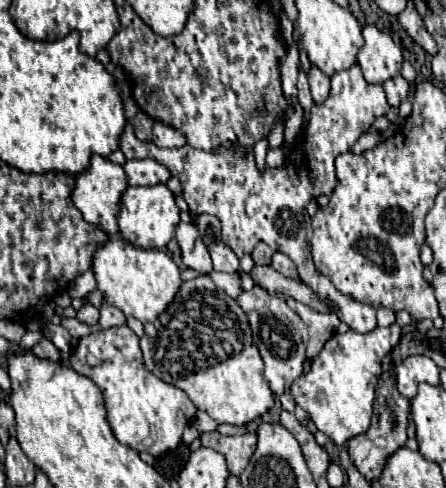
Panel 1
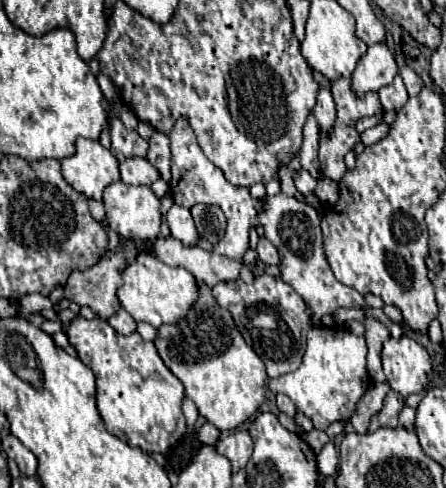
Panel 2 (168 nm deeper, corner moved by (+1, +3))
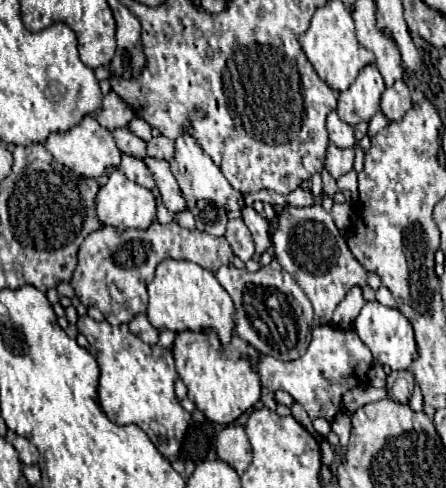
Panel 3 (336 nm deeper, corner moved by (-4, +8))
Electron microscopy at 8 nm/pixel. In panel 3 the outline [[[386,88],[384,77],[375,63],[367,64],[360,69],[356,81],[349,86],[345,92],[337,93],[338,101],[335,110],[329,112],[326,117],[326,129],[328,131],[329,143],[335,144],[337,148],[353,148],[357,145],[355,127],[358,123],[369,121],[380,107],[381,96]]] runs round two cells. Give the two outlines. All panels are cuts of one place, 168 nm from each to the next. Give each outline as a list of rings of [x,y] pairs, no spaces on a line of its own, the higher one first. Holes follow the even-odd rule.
[[[376,64],[363,66],[356,81],[345,92],[337,93],[336,113],[353,127],[369,121],[380,107],[385,88],[384,77],[380,75]]]
[[[336,110],[329,112],[325,125],[328,131],[329,143],[335,144],[337,148],[353,148],[354,145],[357,145],[355,127],[341,120]]]

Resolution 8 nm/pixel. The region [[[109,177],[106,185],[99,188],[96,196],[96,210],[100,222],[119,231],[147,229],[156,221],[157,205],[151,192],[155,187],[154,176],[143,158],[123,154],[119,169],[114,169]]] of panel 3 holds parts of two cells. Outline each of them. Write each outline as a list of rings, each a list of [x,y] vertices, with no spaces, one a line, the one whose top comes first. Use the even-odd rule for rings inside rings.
[[[123,154],[119,169],[133,183],[138,183],[143,188],[154,189],[154,176],[143,158]]]
[[[114,169],[109,175],[105,186],[99,188],[96,196],[96,210],[98,219],[105,226],[123,231],[126,229],[147,229],[156,221],[156,200],[149,188],[140,187],[140,184],[128,180],[120,169]]]

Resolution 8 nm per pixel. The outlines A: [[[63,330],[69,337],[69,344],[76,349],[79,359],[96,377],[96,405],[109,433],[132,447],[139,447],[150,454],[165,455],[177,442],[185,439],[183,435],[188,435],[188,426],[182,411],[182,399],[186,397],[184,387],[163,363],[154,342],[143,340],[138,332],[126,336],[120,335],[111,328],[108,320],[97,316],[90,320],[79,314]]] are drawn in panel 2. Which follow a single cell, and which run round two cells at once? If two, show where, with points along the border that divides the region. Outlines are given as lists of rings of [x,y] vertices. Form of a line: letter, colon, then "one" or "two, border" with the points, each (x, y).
A: one

